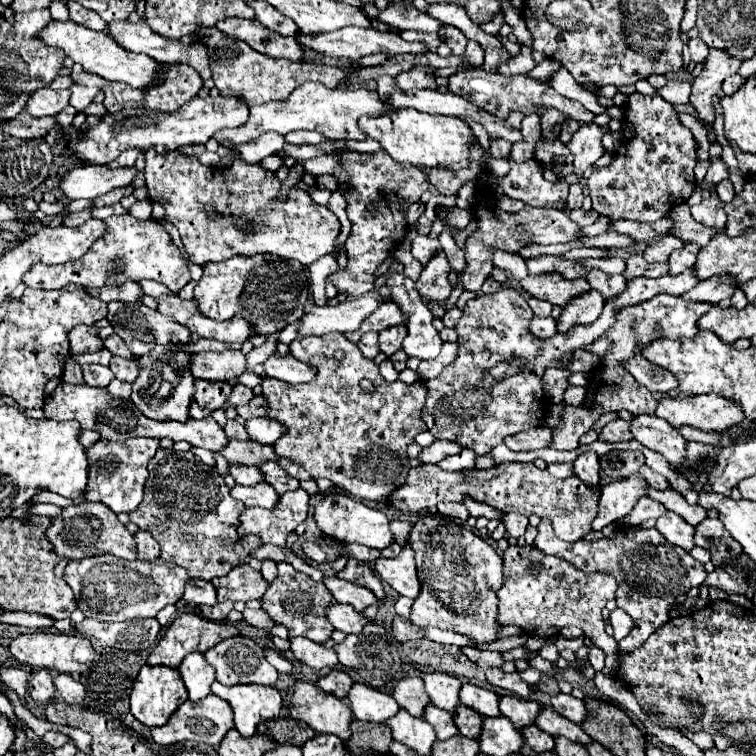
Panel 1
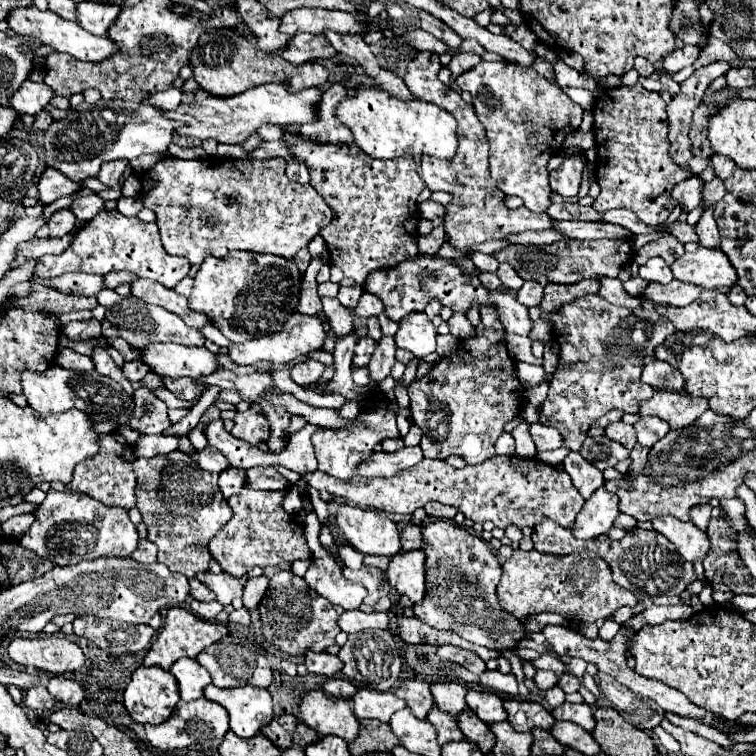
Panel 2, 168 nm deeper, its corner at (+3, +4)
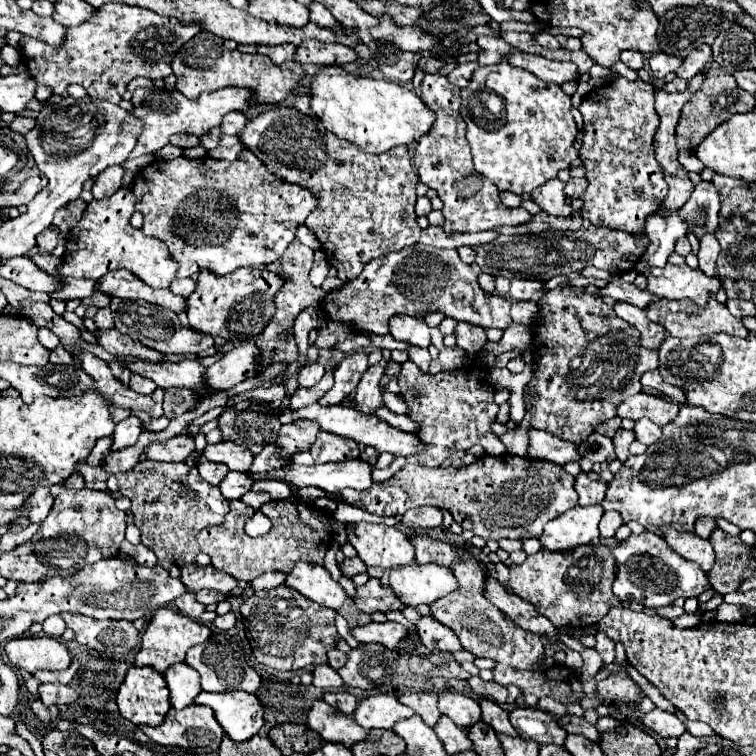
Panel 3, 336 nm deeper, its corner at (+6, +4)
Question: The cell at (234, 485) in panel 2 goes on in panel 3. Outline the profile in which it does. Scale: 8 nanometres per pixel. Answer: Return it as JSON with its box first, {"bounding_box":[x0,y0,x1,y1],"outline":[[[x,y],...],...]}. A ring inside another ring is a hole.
{"bounding_box":[198,454,228,486],"outline":[[[204,454],[200,456],[200,462],[198,462],[198,472],[200,472],[200,476],[208,482],[208,484],[214,484],[214,486],[218,486],[220,484],[220,480],[228,474],[228,466],[226,464],[216,464],[216,462],[210,462]]]}

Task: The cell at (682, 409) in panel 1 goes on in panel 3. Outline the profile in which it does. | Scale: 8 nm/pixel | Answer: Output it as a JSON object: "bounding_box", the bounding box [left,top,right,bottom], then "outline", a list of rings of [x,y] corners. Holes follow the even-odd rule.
{"bounding_box":[616,392,678,426],"outline":[[[640,392],[640,394],[624,400],[618,406],[616,416],[618,418],[630,418],[634,422],[640,418],[650,418],[658,426],[666,426],[668,422],[672,422],[676,418],[676,412],[678,412],[678,404],[672,404],[664,398]]]}

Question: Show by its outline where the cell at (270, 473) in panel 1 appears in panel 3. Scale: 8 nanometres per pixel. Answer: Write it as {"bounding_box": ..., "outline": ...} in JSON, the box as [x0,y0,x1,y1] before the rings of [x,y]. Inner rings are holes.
{"bounding_box":[218,472,252,500],"outline":[[[228,472],[226,478],[218,484],[220,492],[226,500],[238,500],[242,494],[246,494],[252,486],[252,480],[242,472]]]}

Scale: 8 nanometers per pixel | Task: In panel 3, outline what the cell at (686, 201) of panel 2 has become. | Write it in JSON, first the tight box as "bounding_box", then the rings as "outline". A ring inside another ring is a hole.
{"bounding_box":[634,212,688,276],"outline":[[[660,212],[652,214],[644,230],[650,244],[636,264],[634,272],[646,276],[652,268],[664,268],[668,256],[674,252],[676,240],[686,236],[686,232],[688,228],[684,228],[684,220],[678,220],[678,212],[674,212],[672,216],[662,216]]]}

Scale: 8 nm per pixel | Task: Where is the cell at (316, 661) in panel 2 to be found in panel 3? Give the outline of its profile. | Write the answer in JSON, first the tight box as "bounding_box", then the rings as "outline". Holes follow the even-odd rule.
{"bounding_box":[314,664,344,690],"outline":[[[322,664],[322,666],[316,666],[314,668],[314,686],[316,688],[322,688],[322,690],[336,690],[344,684],[344,680],[340,678],[340,674],[336,670],[332,670],[328,664]]]}

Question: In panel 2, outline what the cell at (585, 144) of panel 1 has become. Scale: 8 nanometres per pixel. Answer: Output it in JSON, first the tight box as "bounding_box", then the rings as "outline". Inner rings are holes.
{"bounding_box":[549,152,587,198],"outline":[[[577,152],[575,156],[569,156],[563,160],[563,164],[553,170],[549,174],[549,184],[551,188],[569,198],[569,196],[577,196],[579,192],[579,184],[581,184],[581,178],[583,178],[583,172],[585,172],[585,166],[587,166],[587,156],[585,152]]]}

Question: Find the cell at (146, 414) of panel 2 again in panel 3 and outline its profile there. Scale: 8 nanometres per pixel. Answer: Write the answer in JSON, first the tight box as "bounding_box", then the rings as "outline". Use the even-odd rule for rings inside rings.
{"bounding_box":[110,414,140,452],"outline":[[[132,414],[126,420],[122,420],[120,424],[116,424],[110,450],[116,452],[116,450],[122,450],[126,446],[134,446],[138,440],[138,434],[140,434],[140,420]]]}

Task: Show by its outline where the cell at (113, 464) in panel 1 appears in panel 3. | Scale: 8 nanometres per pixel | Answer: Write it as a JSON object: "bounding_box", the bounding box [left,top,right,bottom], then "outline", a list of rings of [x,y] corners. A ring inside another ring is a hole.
{"bounding_box":[76,462,108,490],"outline":[[[80,462],[76,468],[78,468],[78,470],[80,470],[80,474],[84,476],[84,480],[86,480],[86,488],[90,488],[90,490],[106,490],[108,472],[104,472],[104,468],[102,468],[102,466],[92,468],[92,466],[88,466],[88,464]]]}

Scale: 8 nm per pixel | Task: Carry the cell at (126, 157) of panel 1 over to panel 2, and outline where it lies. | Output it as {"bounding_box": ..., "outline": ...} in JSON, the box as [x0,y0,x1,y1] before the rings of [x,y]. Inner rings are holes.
{"bounding_box":[99,160,129,188],"outline":[[[111,160],[111,162],[107,162],[107,164],[103,164],[103,168],[101,168],[101,172],[99,172],[99,180],[105,184],[105,186],[109,186],[109,188],[113,188],[113,186],[117,186],[117,180],[119,180],[119,176],[123,174],[123,170],[129,166],[129,160]]]}

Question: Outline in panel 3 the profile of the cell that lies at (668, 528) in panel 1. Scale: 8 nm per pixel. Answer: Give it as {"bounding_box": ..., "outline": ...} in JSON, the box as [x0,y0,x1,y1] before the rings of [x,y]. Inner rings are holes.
{"bounding_box":[662,528,714,572],"outline":[[[662,528],[662,530],[664,530],[664,540],[668,542],[668,546],[674,552],[684,556],[686,560],[700,564],[700,568],[704,568],[704,572],[710,572],[710,568],[714,564],[714,550],[708,540],[700,538],[694,532],[692,534],[690,532],[676,532],[672,528]]]}

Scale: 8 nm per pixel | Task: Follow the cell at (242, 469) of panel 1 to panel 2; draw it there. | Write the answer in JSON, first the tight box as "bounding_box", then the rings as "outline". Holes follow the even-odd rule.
{"bounding_box":[193,446,231,472],"outline":[[[207,446],[205,450],[197,450],[195,454],[193,454],[193,460],[203,468],[203,470],[209,470],[209,472],[223,472],[223,470],[227,470],[227,468],[231,468],[229,466],[229,460],[219,452],[219,450],[215,450],[215,448],[211,448],[211,446]]]}

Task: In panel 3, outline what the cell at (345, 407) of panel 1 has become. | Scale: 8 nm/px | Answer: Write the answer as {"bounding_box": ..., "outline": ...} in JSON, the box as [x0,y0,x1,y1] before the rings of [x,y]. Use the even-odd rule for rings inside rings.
{"bounding_box":[312,432,360,464],"outline":[[[320,432],[316,444],[312,446],[312,458],[316,464],[326,462],[344,462],[350,458],[358,458],[360,450],[354,440],[344,440],[340,436],[326,436],[326,432]]]}

